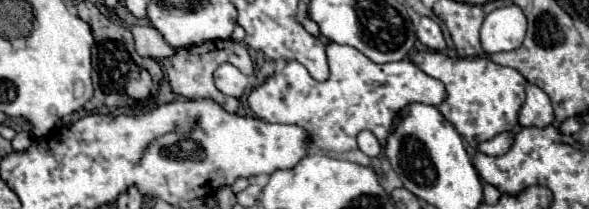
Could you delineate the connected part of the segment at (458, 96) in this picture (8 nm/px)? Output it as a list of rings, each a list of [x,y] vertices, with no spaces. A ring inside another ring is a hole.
[[[416,50],[410,60],[428,76],[440,80],[446,86],[446,98],[438,106],[442,116],[456,126],[464,142],[478,146],[492,140],[500,132],[512,130],[518,124],[520,106],[524,104],[526,78],[506,66],[498,66],[488,58],[450,58],[436,50]]]

